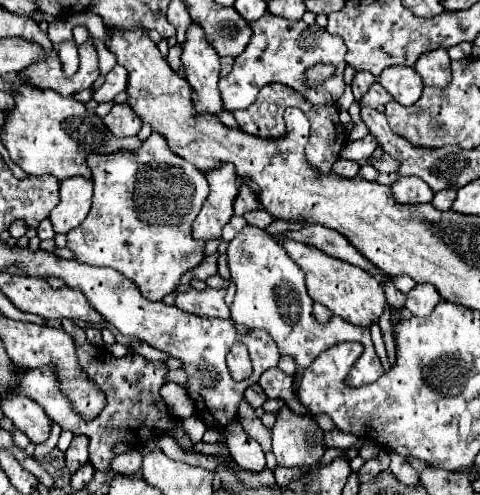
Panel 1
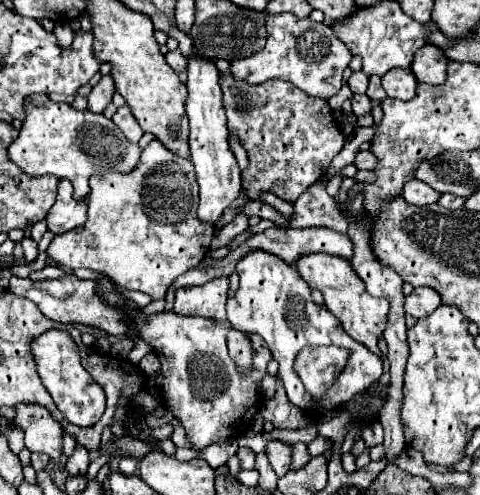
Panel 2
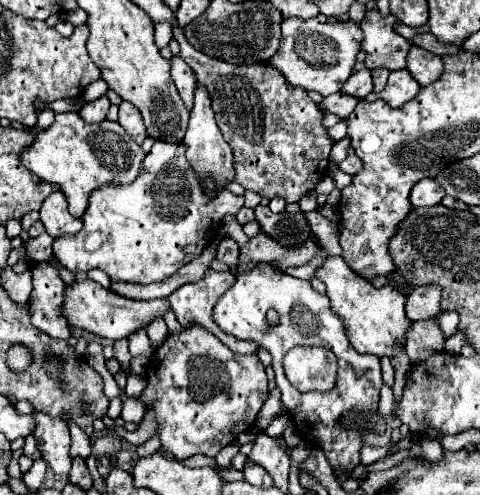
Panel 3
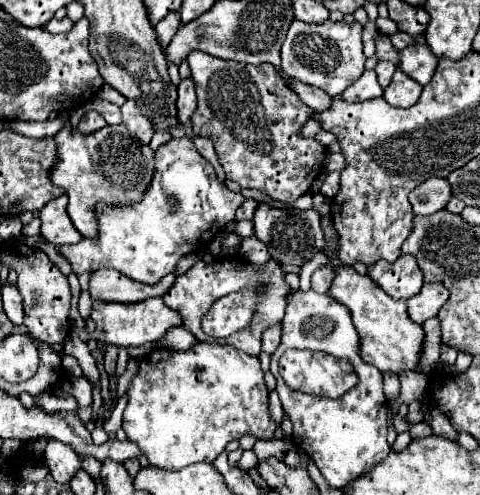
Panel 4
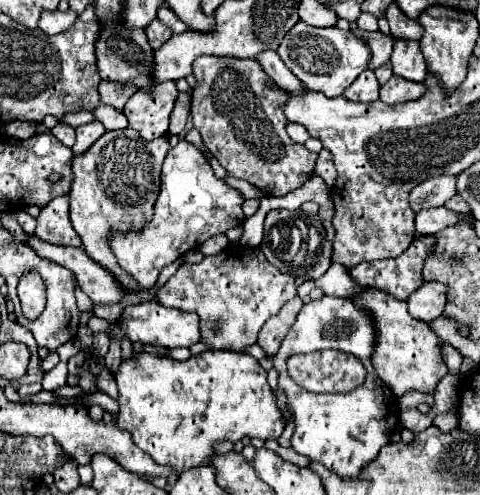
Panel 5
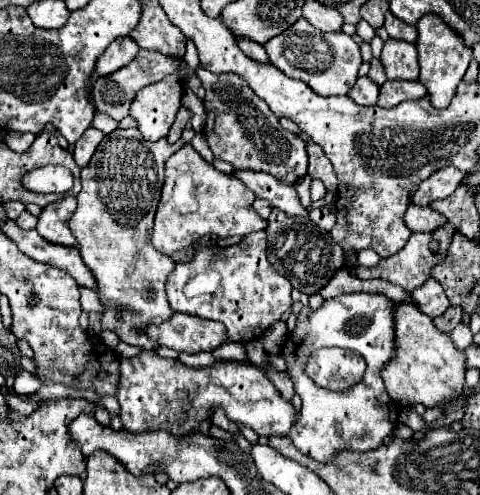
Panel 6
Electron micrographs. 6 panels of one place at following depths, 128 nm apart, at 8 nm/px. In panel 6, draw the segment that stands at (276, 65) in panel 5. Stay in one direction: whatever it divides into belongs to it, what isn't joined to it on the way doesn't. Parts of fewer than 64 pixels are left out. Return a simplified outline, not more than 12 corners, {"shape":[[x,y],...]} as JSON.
{"shape":[[240,38],[238,46],[248,58],[268,64],[260,44]]}

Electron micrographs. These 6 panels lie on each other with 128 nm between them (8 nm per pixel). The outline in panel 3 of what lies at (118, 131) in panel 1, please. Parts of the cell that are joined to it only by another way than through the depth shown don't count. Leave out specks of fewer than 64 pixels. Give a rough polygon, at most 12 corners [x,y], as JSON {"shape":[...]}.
{"shape":[[120,104],[118,122],[136,144],[144,142],[146,128],[134,104]]}

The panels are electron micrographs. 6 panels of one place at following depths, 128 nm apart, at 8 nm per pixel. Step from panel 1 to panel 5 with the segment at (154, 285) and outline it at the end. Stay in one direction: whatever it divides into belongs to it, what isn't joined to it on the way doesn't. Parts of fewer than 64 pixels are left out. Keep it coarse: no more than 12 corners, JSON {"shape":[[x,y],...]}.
{"shape":[[182,138],[150,222],[112,232],[140,288],[244,222],[242,194]]}

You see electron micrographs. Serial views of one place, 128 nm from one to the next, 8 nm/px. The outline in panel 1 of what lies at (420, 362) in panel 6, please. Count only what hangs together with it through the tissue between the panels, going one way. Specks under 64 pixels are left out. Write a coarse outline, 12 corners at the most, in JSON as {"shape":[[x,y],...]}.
{"shape":[[282,238],[308,294],[356,326],[384,312],[380,282],[308,244]]}

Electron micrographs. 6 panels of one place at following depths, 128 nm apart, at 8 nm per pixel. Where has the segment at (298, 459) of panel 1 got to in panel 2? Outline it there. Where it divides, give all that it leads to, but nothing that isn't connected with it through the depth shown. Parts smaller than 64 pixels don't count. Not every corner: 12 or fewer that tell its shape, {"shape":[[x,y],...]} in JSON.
{"shape":[[270,440],[266,454],[278,476],[290,470],[292,446]]}

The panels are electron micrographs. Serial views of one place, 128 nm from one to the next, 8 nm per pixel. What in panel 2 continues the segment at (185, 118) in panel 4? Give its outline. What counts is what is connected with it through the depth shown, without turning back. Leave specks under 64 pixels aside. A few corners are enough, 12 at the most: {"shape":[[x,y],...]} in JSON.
{"shape":[[180,50],[168,52],[166,62],[184,82],[186,58]]}

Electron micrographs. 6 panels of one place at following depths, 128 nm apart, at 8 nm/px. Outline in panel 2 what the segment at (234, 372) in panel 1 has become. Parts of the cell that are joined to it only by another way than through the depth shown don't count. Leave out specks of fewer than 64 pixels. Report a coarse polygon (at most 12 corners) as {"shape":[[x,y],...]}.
{"shape":[[227,334],[228,352],[241,373],[252,367],[249,337]]}

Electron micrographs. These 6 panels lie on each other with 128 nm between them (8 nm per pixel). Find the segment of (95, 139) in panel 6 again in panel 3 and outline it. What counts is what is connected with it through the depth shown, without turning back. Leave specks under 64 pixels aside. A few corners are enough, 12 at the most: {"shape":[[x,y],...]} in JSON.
{"shape":[[108,96],[86,102],[80,116],[86,122],[100,122],[110,108]]}

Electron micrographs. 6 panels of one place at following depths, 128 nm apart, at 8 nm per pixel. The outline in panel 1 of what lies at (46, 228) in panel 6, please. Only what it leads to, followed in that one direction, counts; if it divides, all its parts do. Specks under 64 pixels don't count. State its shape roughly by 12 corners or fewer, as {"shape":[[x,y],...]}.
{"shape":[[92,180],[60,184],[50,214],[56,232],[70,232],[90,212]]}

